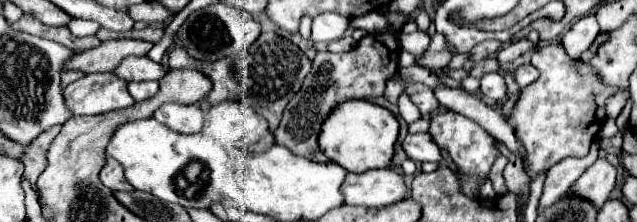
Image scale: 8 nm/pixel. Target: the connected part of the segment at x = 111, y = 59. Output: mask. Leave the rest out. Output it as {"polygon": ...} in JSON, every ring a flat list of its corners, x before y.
{"polygon":[[107,40,97,48,73,54,67,62,63,62,63,70,81,70,85,74,111,72,123,58,145,56,151,46,151,42,143,40]]}

